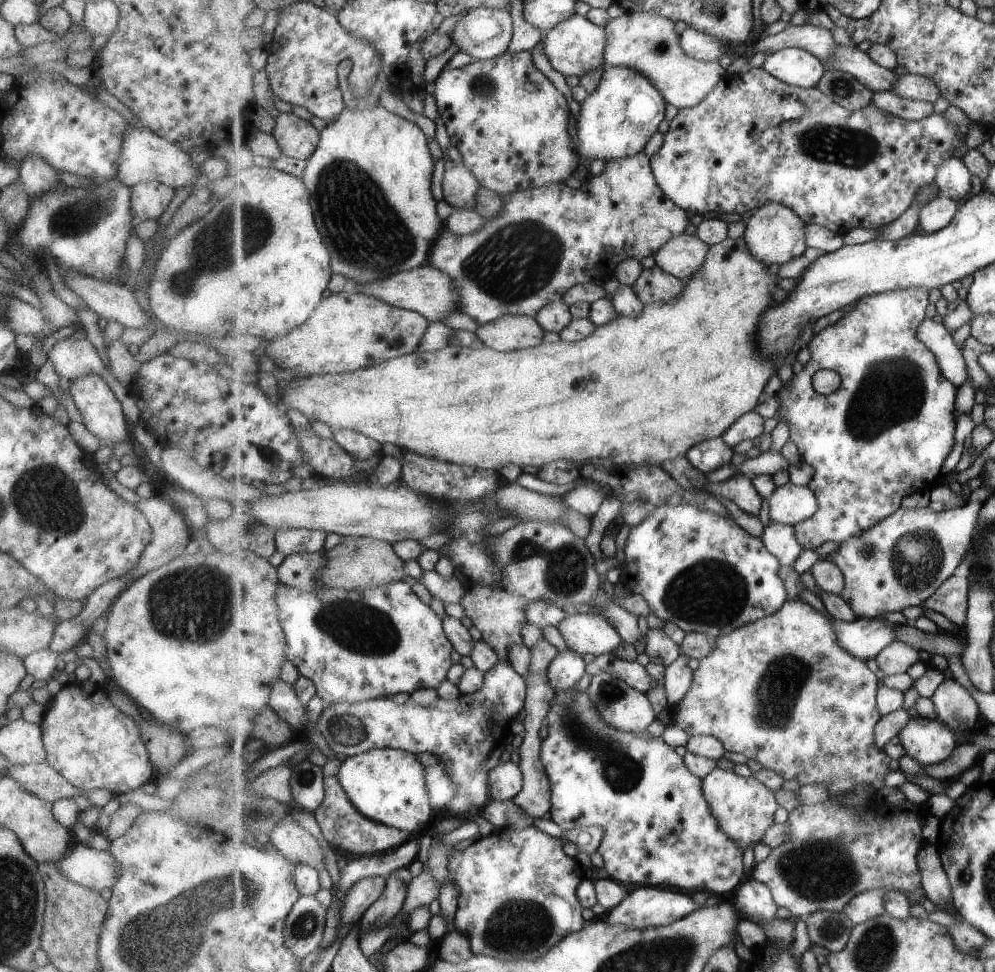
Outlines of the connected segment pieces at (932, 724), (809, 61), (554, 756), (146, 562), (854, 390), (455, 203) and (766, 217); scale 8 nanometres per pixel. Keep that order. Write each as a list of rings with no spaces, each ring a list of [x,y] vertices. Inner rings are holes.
[[[911,717],[899,736],[907,754],[922,767],[947,760],[957,746],[954,732],[939,718]]]
[[[797,47],[771,52],[762,67],[782,81],[803,88],[817,87],[827,71],[817,55]]]
[[[576,688],[561,689],[556,692],[547,719],[549,732],[546,738],[542,740],[542,761],[552,782],[551,820],[555,821],[565,831],[585,827],[604,828],[607,834],[602,840],[599,853],[603,856],[604,868],[609,876],[622,884],[633,882],[633,884],[639,884],[640,887],[665,887],[692,893],[706,890],[716,896],[725,896],[729,892],[735,892],[736,888],[747,878],[747,874],[743,870],[743,851],[745,848],[735,839],[732,839],[724,830],[721,830],[720,822],[713,816],[712,808],[705,796],[704,779],[693,774],[684,757],[681,758],[675,752],[675,749],[669,746],[662,737],[655,737],[648,731],[630,733],[611,726],[602,717],[588,691],[578,692]]]
[[[151,494],[149,498],[140,498],[135,507],[137,507],[147,519],[152,530],[152,537],[149,544],[143,549],[136,565],[126,573],[126,580],[129,582],[125,584],[125,587],[129,586],[135,579],[159,568],[162,564],[185,554],[184,548],[191,539],[191,532],[187,524],[184,522],[182,514],[172,507],[162,494]]]
[[[909,287],[906,289],[895,289],[867,295],[859,300],[853,309],[845,314],[836,323],[825,327],[821,332],[817,333],[812,341],[808,344],[811,352],[811,359],[803,370],[795,375],[792,386],[789,389],[784,387],[779,390],[782,398],[782,407],[780,408],[780,417],[784,417],[789,423],[790,437],[789,439],[797,446],[801,460],[810,465],[814,474],[807,486],[817,495],[820,509],[807,520],[797,523],[794,527],[796,537],[804,549],[816,549],[818,546],[824,545],[829,540],[844,543],[851,537],[861,536],[866,530],[872,529],[876,524],[883,521],[884,518],[891,516],[901,508],[901,502],[915,494],[915,492],[929,490],[931,491],[942,476],[939,468],[943,466],[943,462],[947,460],[947,456],[951,454],[953,446],[955,446],[955,398],[957,398],[957,388],[951,380],[944,374],[943,369],[937,362],[937,356],[928,348],[928,346],[918,337],[918,328],[920,324],[927,319],[925,312],[929,306],[929,289],[923,287]],[[831,369],[841,374],[841,386],[830,395],[821,395],[813,388],[813,376],[819,370]]]
[[[445,162],[442,180],[443,199],[452,207],[473,210],[478,203],[480,182],[464,164]]]
[[[769,201],[758,208],[746,223],[744,239],[748,242],[749,250],[771,268],[783,266],[785,262],[803,255],[807,250],[806,222],[787,205]]]

